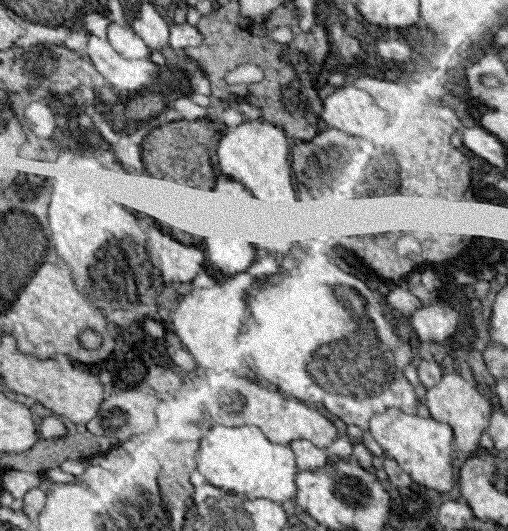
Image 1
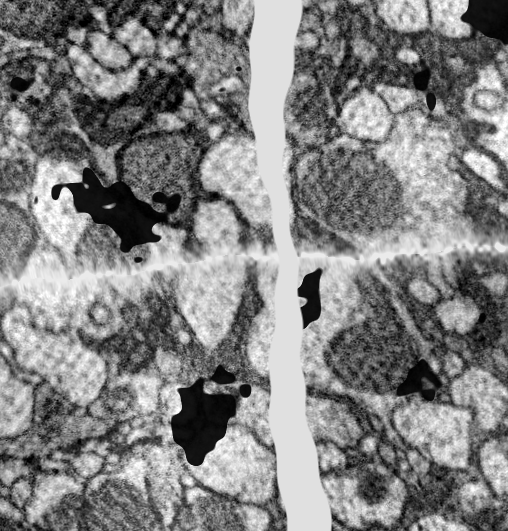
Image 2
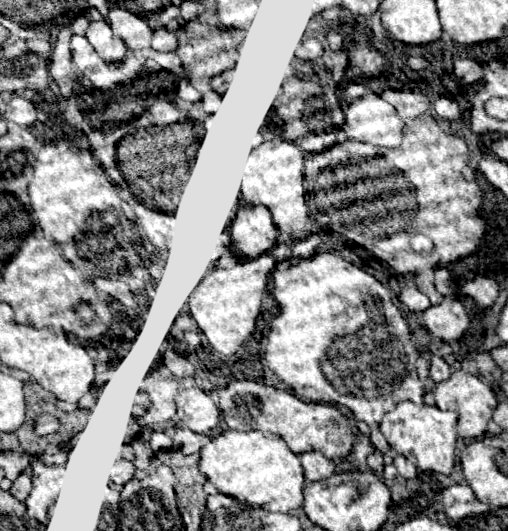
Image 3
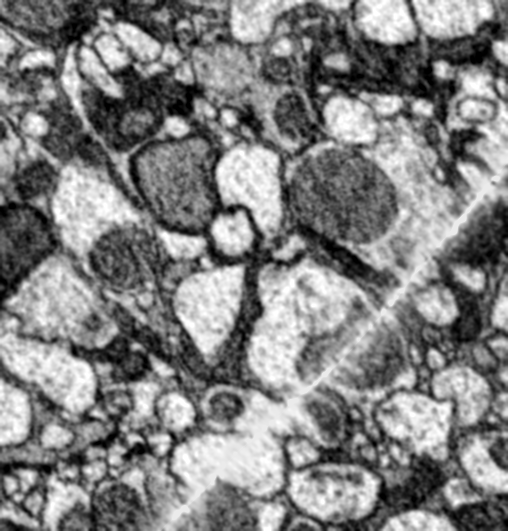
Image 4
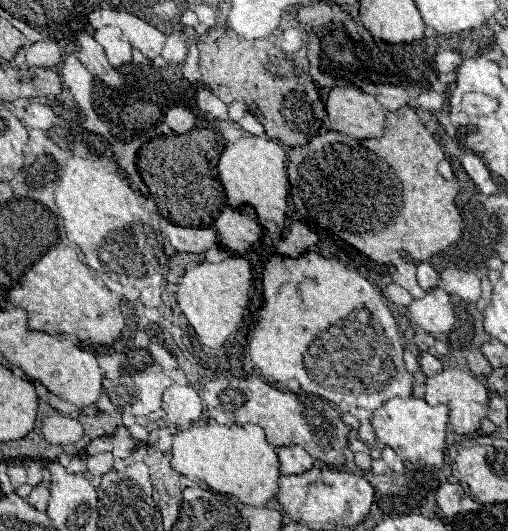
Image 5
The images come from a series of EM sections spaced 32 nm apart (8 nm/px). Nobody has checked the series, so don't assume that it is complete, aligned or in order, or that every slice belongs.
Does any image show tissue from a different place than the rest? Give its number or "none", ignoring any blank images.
none

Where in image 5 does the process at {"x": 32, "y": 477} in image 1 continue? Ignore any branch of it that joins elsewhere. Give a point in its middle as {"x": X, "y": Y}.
{"x": 35, "y": 473}

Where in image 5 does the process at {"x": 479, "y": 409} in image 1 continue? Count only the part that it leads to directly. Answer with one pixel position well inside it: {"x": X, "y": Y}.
{"x": 465, "y": 394}

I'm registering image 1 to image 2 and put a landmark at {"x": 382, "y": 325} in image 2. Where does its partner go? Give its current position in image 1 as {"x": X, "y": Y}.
{"x": 361, "y": 336}

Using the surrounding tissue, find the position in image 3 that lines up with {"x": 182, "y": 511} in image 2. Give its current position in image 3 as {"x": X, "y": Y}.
{"x": 207, "y": 519}

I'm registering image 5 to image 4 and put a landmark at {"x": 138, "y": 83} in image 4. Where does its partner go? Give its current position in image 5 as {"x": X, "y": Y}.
{"x": 144, "y": 76}

